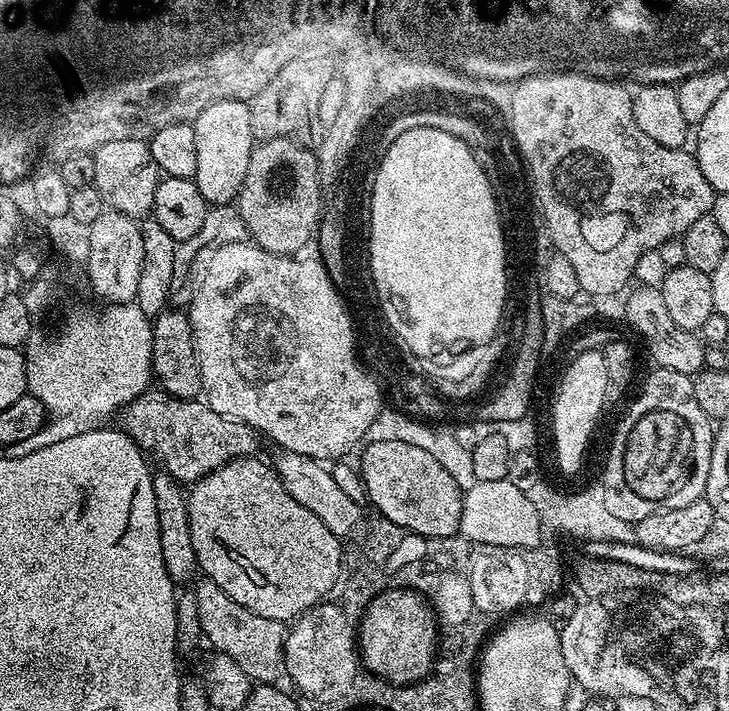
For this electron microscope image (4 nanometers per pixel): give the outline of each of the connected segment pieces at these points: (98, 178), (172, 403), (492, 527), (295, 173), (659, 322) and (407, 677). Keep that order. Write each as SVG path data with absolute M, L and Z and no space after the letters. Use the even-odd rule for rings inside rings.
M132 139L105 140L103 144L96 147L95 152L92 153L94 184L109 209L121 212L132 220L140 222L152 216L154 194L160 185L162 173L158 162L154 162L154 154L150 154L148 140Z
M147 390L123 409L123 416L123 431L128 433L137 448L147 453L153 461L156 459L161 464L159 467L165 473L184 486L195 484L206 474L226 466L230 461L237 460L239 456L256 456L258 452L256 450L256 440L258 441L256 429L251 428L249 424L243 424L218 414L208 403L201 402L199 399L180 400L177 396L171 396L163 390Z
M507 480L498 482L477 482L474 487L464 492L464 509L460 519L459 535L475 543L486 543L490 546L502 546L503 548L535 548L541 543L540 530L542 523L540 521L539 507L534 503L533 497L527 492L518 490L518 487Z
M276 141L259 151L252 149L250 167L246 178L242 178L240 193L234 205L246 224L249 237L259 248L279 256L292 256L304 243L313 239L320 223L321 214L317 211L316 173L312 157L307 152L293 148L291 144ZM288 182L298 182L294 196L286 196Z
M641 284L633 287L627 296L628 301L624 304L624 316L628 319L629 326L644 339L644 344L648 347L649 354L652 355L651 363L655 367L678 370L678 374L686 374L691 377L695 376L697 372L704 371L705 345L702 343L701 337L697 333L687 332L674 326L670 313L666 311L659 287Z
M391 588L368 603L358 627L361 660L376 676L397 686L427 679L438 656L439 627L435 609L412 589Z

